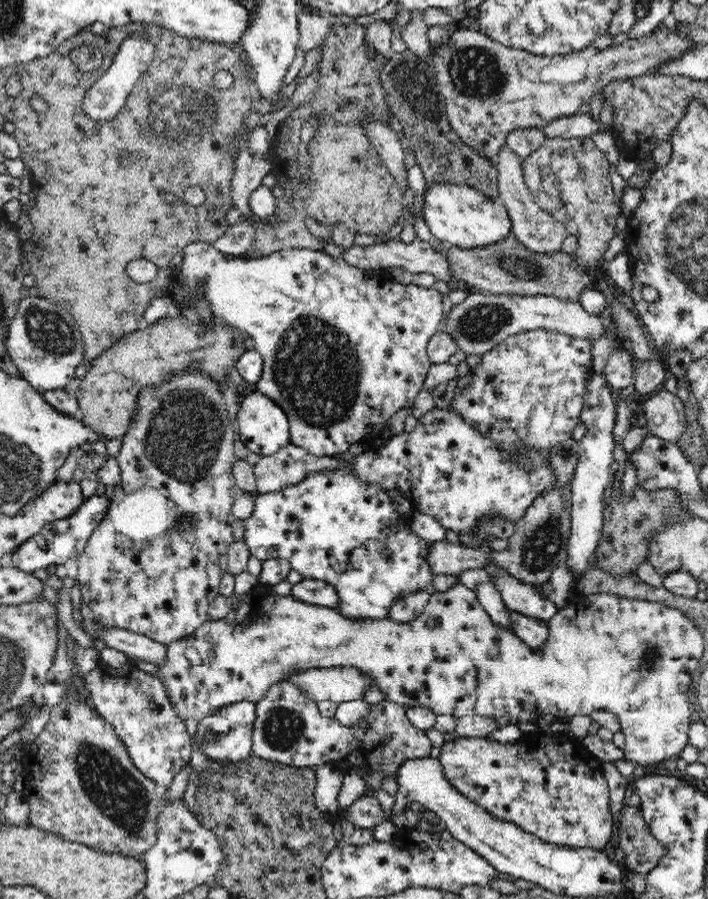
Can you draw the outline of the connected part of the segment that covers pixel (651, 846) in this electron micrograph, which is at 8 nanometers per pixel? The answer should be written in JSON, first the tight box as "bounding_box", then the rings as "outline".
{"bounding_box":[618,805,668,876],"outline":[[[624,805],[621,813],[618,838],[625,856],[623,863],[630,873],[646,876],[658,866],[668,850],[652,836],[638,806]]]}

